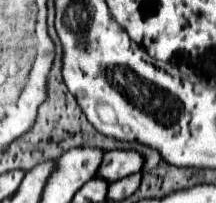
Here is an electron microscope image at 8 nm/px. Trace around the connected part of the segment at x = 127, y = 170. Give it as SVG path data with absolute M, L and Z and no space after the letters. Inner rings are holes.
M108 151L104 153L100 169L94 177L102 177L104 181L114 183L122 177L138 173L142 169L142 163L144 159L136 151Z

